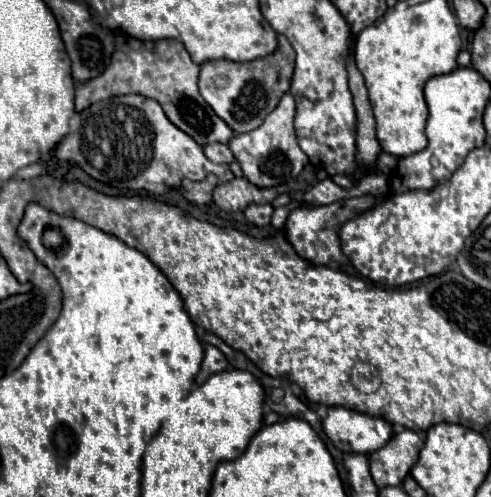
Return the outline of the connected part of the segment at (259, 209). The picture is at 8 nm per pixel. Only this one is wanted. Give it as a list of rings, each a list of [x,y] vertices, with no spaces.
[[[251,204],[247,210],[245,210],[245,216],[249,222],[253,222],[255,226],[267,226],[271,222],[271,216],[273,216],[273,206],[271,204],[263,204],[263,206],[257,206],[257,204]]]

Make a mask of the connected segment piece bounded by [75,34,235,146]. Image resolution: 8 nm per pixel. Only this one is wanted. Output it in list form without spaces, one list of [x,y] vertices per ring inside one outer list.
[[[129,34],[115,36],[115,52],[107,68],[97,76],[83,84],[77,84],[75,90],[75,110],[83,112],[89,104],[99,100],[107,100],[111,96],[123,94],[141,94],[145,98],[153,98],[161,104],[167,118],[185,134],[189,134],[199,146],[207,146],[213,142],[227,144],[235,132],[221,120],[213,108],[201,98],[197,88],[199,66],[193,64],[185,46],[179,40],[155,40],[143,42]]]

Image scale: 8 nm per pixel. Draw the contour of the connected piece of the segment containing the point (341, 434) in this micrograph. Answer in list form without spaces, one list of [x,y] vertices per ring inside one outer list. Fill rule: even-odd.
[[[343,406],[329,408],[323,430],[341,452],[369,454],[379,450],[393,434],[393,426],[383,418],[373,418]]]

